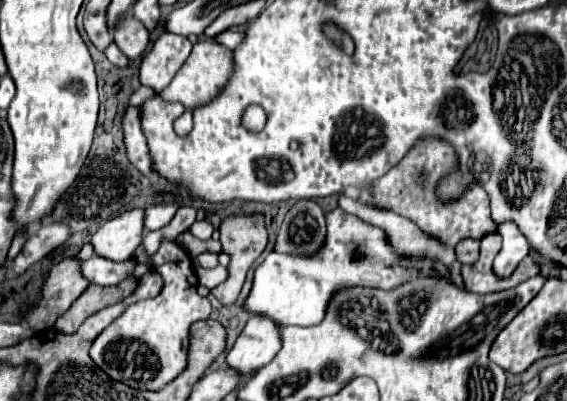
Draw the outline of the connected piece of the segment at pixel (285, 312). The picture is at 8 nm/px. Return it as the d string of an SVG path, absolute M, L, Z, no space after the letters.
M335 208L327 214L327 242L325 246L313 254L313 256L285 256L271 252L257 268L253 276L253 288L243 302L243 310L255 316L267 316L279 326L313 326L323 320L323 312L329 304L329 296L333 296L333 290L343 286L377 286L377 288L393 288L393 284L401 284L405 280L415 280L415 276L449 276L447 268L435 260L423 260L423 258L401 258L395 256L391 250L383 230L369 226L361 222L359 218L345 214L343 210Z

